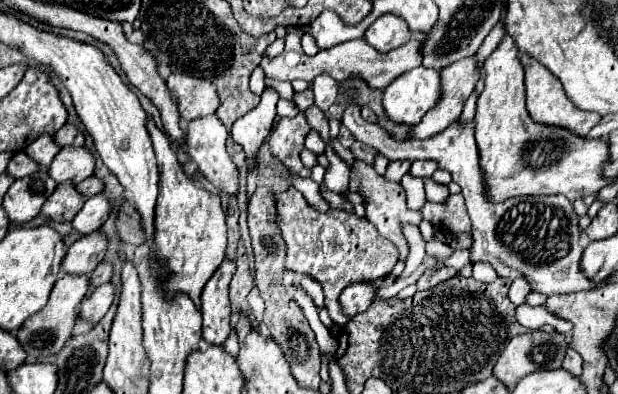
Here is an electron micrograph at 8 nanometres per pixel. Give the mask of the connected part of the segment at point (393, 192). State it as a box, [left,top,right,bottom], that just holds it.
[350,159,422,261]

